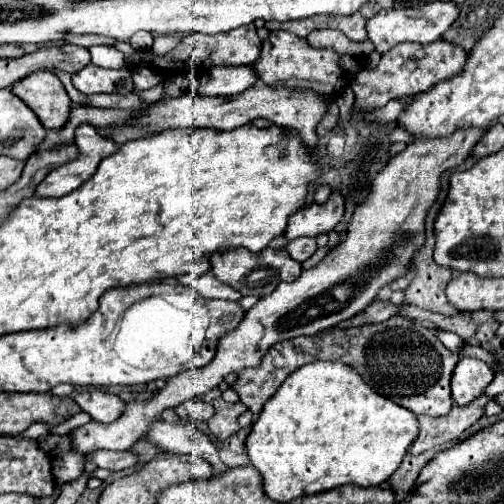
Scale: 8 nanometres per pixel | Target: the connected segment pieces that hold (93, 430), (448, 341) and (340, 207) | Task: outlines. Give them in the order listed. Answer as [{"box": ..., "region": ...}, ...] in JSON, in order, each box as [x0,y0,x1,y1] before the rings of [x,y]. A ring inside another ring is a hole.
[{"box":[73,130,485,454],"region":[[[461,130],[453,134],[453,138],[415,140],[403,152],[393,156],[375,176],[367,198],[355,208],[345,240],[331,248],[317,266],[303,270],[297,282],[281,282],[281,286],[269,296],[263,296],[251,310],[247,310],[241,326],[237,326],[229,338],[219,342],[217,354],[209,366],[173,376],[167,386],[147,402],[129,402],[125,416],[109,426],[91,420],[73,430],[73,448],[81,454],[89,454],[97,448],[129,450],[149,428],[149,422],[161,418],[163,410],[175,408],[219,386],[229,372],[257,366],[273,344],[297,336],[313,336],[363,312],[383,286],[389,286],[411,270],[415,254],[425,246],[425,216],[441,192],[441,174],[463,164],[483,134],[485,130]]]},{"box":[435,330,465,354],"region":[[[441,330],[441,332],[435,332],[435,334],[437,334],[439,340],[447,346],[447,350],[451,350],[451,352],[455,352],[455,354],[461,352],[461,350],[465,348],[465,346],[463,346],[465,342],[463,342],[457,334],[453,334],[453,332],[445,332],[445,330]]]},{"box":[285,192,345,240],"region":[[[333,192],[325,204],[313,202],[311,206],[301,208],[289,218],[285,238],[293,240],[299,236],[317,236],[331,232],[345,214],[345,198],[341,192]]]}]

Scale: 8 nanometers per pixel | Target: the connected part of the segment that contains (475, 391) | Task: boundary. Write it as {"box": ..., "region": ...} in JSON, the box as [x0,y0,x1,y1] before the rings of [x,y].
{"box":[451,358,493,406],"region":[[[461,358],[453,370],[451,394],[457,406],[465,406],[483,394],[483,388],[493,380],[491,368],[477,358]]]}

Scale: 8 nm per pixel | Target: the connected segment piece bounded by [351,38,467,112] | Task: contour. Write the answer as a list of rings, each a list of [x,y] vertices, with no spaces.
[[[447,40],[433,42],[429,46],[409,46],[401,44],[391,48],[381,56],[381,62],[377,68],[363,68],[361,74],[351,82],[351,88],[355,92],[355,108],[361,112],[371,112],[377,108],[383,108],[389,100],[393,98],[403,98],[403,96],[413,96],[417,92],[425,92],[433,84],[451,78],[453,74],[461,72],[465,64],[467,52],[461,50],[461,46],[451,44]]]

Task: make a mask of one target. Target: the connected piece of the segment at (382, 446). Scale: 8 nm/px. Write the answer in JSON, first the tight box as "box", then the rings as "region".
{"box":[247,362,419,502],"region":[[[313,362],[313,364],[305,364],[301,366],[299,370],[295,370],[293,374],[287,376],[287,380],[281,384],[281,388],[277,390],[277,394],[263,406],[261,410],[261,416],[255,420],[253,428],[251,428],[251,434],[247,436],[247,454],[251,458],[251,464],[259,470],[259,474],[263,476],[263,490],[265,494],[275,500],[275,502],[291,502],[295,498],[303,498],[303,496],[313,496],[313,494],[321,494],[321,492],[327,492],[327,490],[333,490],[333,488],[339,488],[339,486],[345,486],[345,484],[355,484],[355,486],[379,486],[383,482],[389,480],[389,476],[399,468],[407,448],[411,446],[411,442],[415,442],[419,434],[419,422],[417,422],[417,416],[411,412],[411,410],[405,410],[403,406],[397,406],[395,402],[391,402],[389,398],[373,392],[365,382],[363,378],[357,374],[357,370],[353,370],[351,366],[345,366],[341,362]]]}

